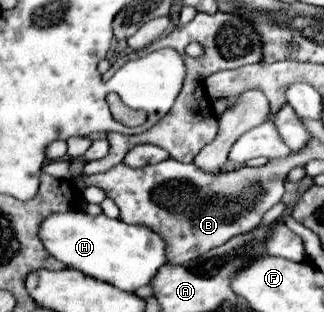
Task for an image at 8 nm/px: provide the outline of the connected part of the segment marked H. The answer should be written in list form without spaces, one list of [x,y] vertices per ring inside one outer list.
[[[63,212],[43,220],[39,236],[47,252],[69,268],[77,268],[93,278],[109,282],[125,292],[135,292],[147,286],[157,270],[167,264],[165,242],[143,224],[125,224],[111,220],[105,214],[89,216],[85,212]]]

